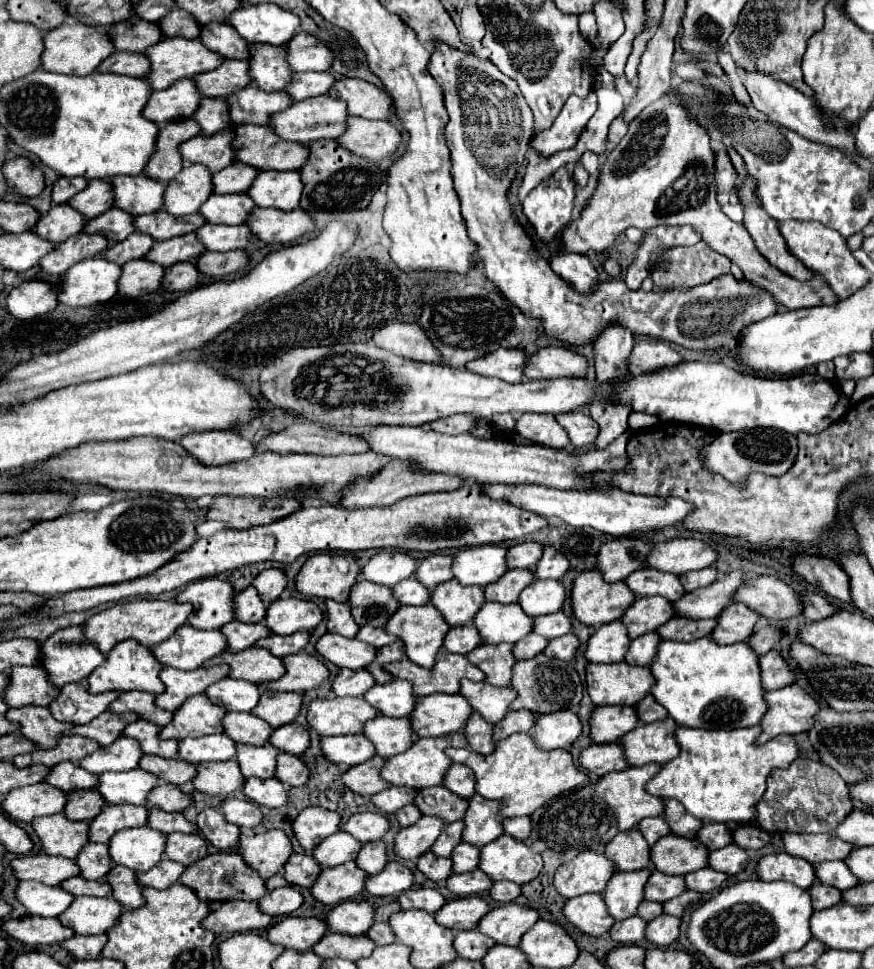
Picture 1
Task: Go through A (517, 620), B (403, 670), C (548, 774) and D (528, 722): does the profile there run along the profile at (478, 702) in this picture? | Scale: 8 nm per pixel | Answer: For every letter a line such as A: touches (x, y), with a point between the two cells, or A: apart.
A: apart
B: touches (470, 679)
C: apart
D: touches (504, 717)

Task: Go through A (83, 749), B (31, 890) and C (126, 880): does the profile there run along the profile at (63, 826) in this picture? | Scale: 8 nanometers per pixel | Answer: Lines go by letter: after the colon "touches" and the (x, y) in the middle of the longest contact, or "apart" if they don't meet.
A: apart
B: apart
C: apart

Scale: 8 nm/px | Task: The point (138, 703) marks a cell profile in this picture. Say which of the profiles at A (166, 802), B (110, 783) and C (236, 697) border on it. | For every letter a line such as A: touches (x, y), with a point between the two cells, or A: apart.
A: apart
B: apart
C: apart

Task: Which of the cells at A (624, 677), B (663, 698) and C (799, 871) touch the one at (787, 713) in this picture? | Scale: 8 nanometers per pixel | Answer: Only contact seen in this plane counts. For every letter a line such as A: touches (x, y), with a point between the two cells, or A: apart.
A: apart
B: touches (767, 707)
C: apart

